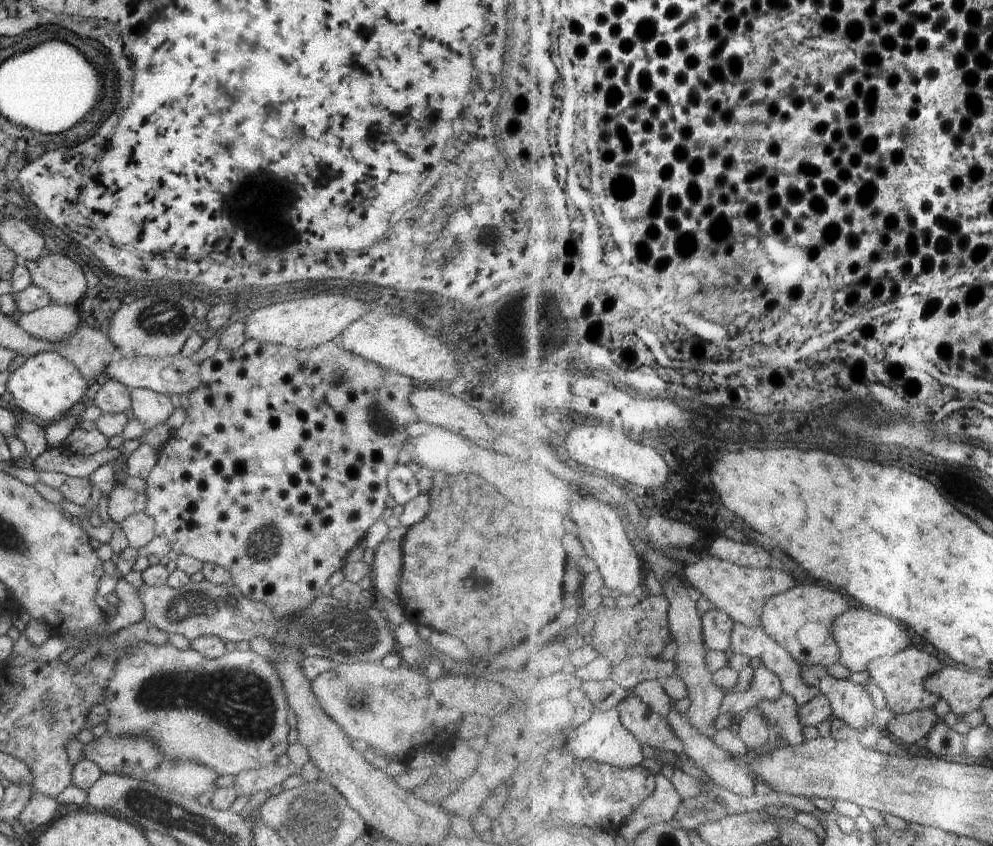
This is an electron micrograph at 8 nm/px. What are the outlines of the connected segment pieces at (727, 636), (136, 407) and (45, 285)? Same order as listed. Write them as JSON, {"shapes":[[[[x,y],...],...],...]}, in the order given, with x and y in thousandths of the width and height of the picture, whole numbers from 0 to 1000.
{"shapes":[[[[718,717],[708,723],[710,759],[714,767],[733,768],[738,760],[740,733],[729,721]]],[[[130,460],[131,480],[134,491],[150,511],[155,504],[167,499],[176,487],[173,474],[168,467],[151,460]]],[[[51,298],[38,307],[22,309],[28,317],[32,337],[41,340],[52,358],[77,362],[87,345],[87,331],[79,312]]]]}

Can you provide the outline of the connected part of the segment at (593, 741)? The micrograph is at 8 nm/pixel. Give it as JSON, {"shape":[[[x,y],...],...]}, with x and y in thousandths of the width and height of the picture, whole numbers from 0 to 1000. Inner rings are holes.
{"shape":[[[622,839],[599,842],[593,852],[581,861],[571,882],[584,898],[594,897],[629,909],[640,908],[651,898],[647,877],[630,861]]]}

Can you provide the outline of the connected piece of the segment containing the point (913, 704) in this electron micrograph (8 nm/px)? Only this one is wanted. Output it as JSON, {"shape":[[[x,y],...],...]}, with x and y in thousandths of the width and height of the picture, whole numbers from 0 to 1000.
{"shape":[[[918,764],[908,768],[900,777],[890,775],[882,779],[875,794],[880,801],[880,806],[891,816],[894,838],[905,845],[940,838],[947,830],[949,823],[937,817],[933,805],[937,799],[953,792],[957,786],[959,785],[945,779],[945,775],[941,775],[941,773],[937,773],[933,768],[924,768],[922,764]]]}

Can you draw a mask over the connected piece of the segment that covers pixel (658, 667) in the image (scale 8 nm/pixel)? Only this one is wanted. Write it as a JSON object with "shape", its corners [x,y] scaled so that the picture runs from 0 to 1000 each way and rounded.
{"shape":[[[637,775],[620,785],[616,801],[637,818],[638,813],[649,804],[668,805],[683,793],[683,783],[675,780],[659,780],[659,777]]]}

